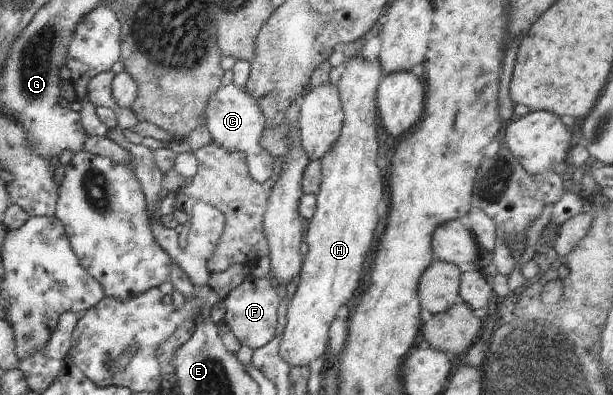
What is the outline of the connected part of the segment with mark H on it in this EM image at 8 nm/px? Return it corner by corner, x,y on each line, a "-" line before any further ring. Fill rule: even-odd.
362,56
354,57
343,65
342,76
338,82
338,90
343,108
341,135
334,146
319,160
322,178
318,194
315,196
316,210
314,216
306,223
304,241
308,244
308,252
303,258
300,280
294,297
289,302
287,324
283,330
279,344
280,356
291,366
309,366
312,361
326,356
328,348
328,331
330,324
337,317
342,305
353,303
354,290
362,278
362,264
372,250
374,230
378,228
378,204
384,196
382,177
384,172
376,163
378,156
377,88
381,83
382,69
379,64
367,64

